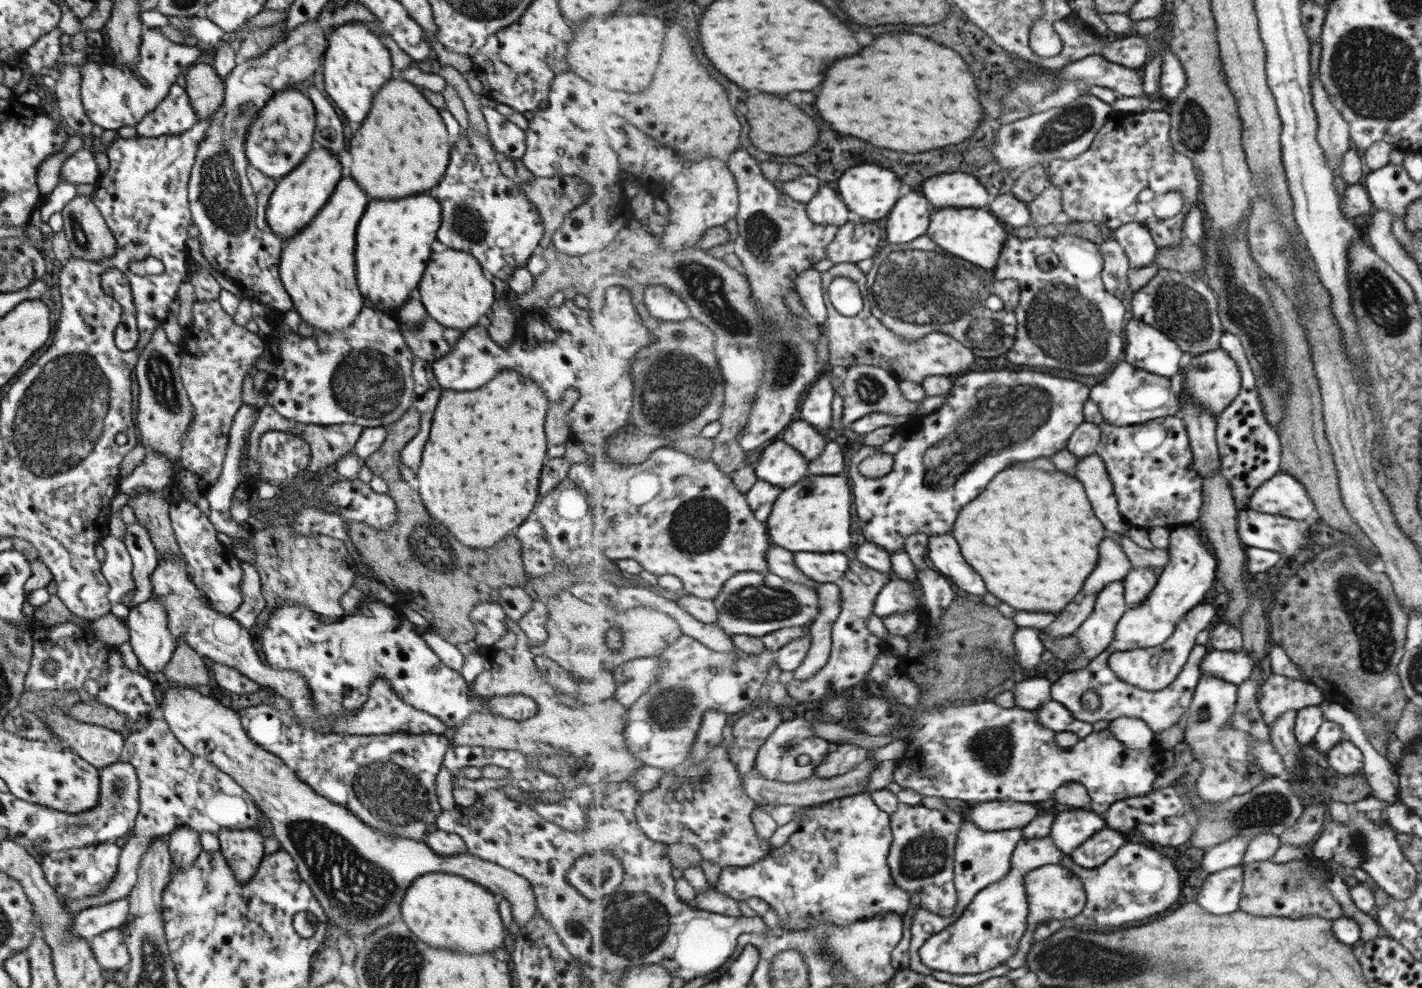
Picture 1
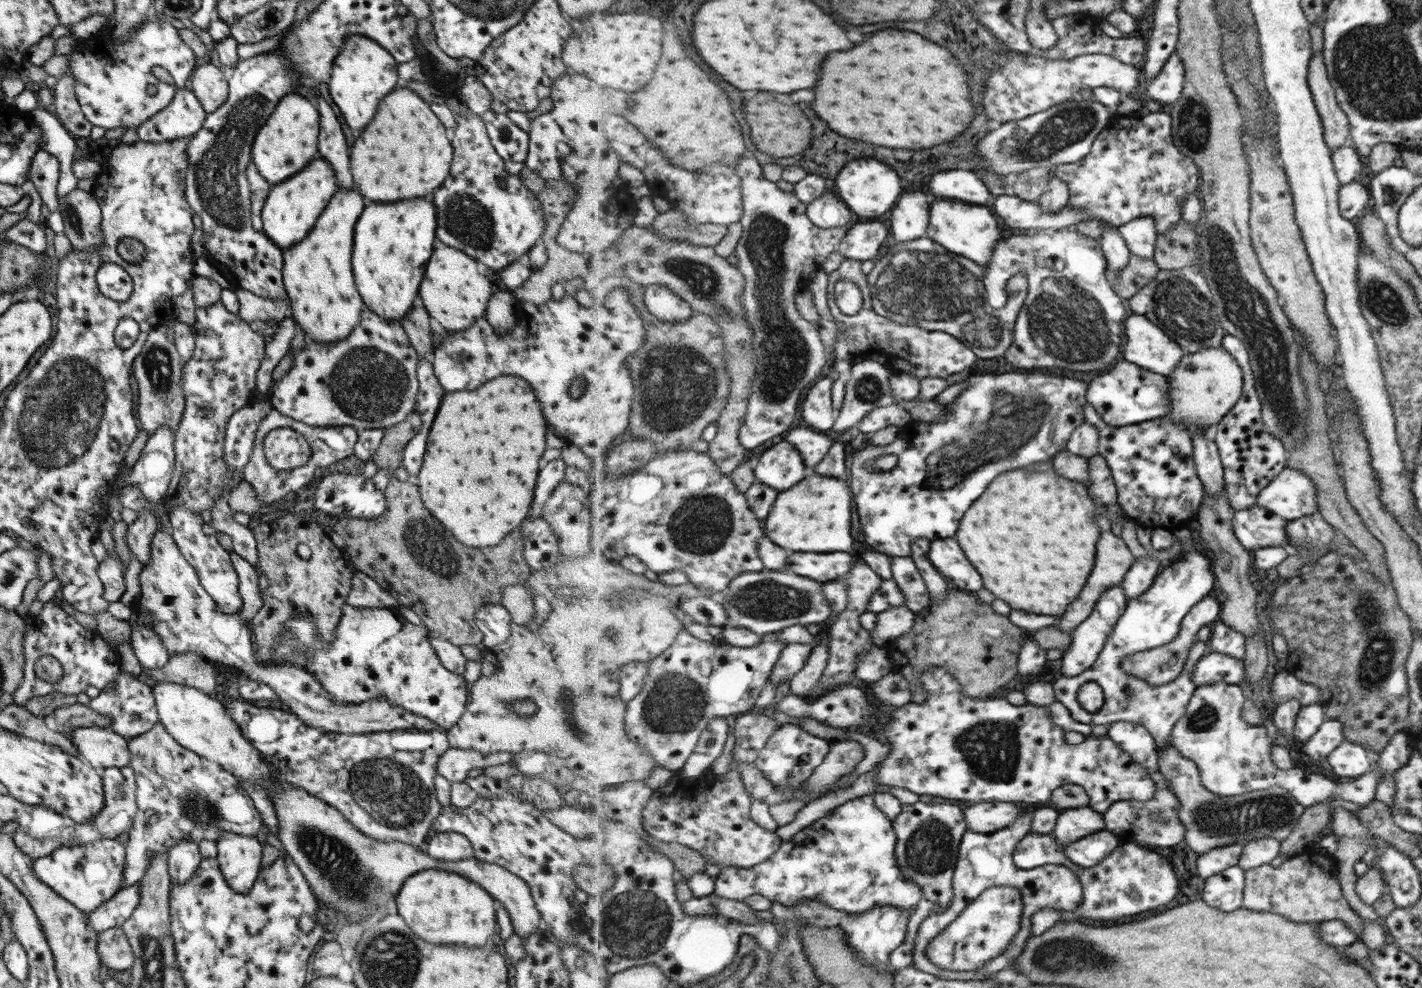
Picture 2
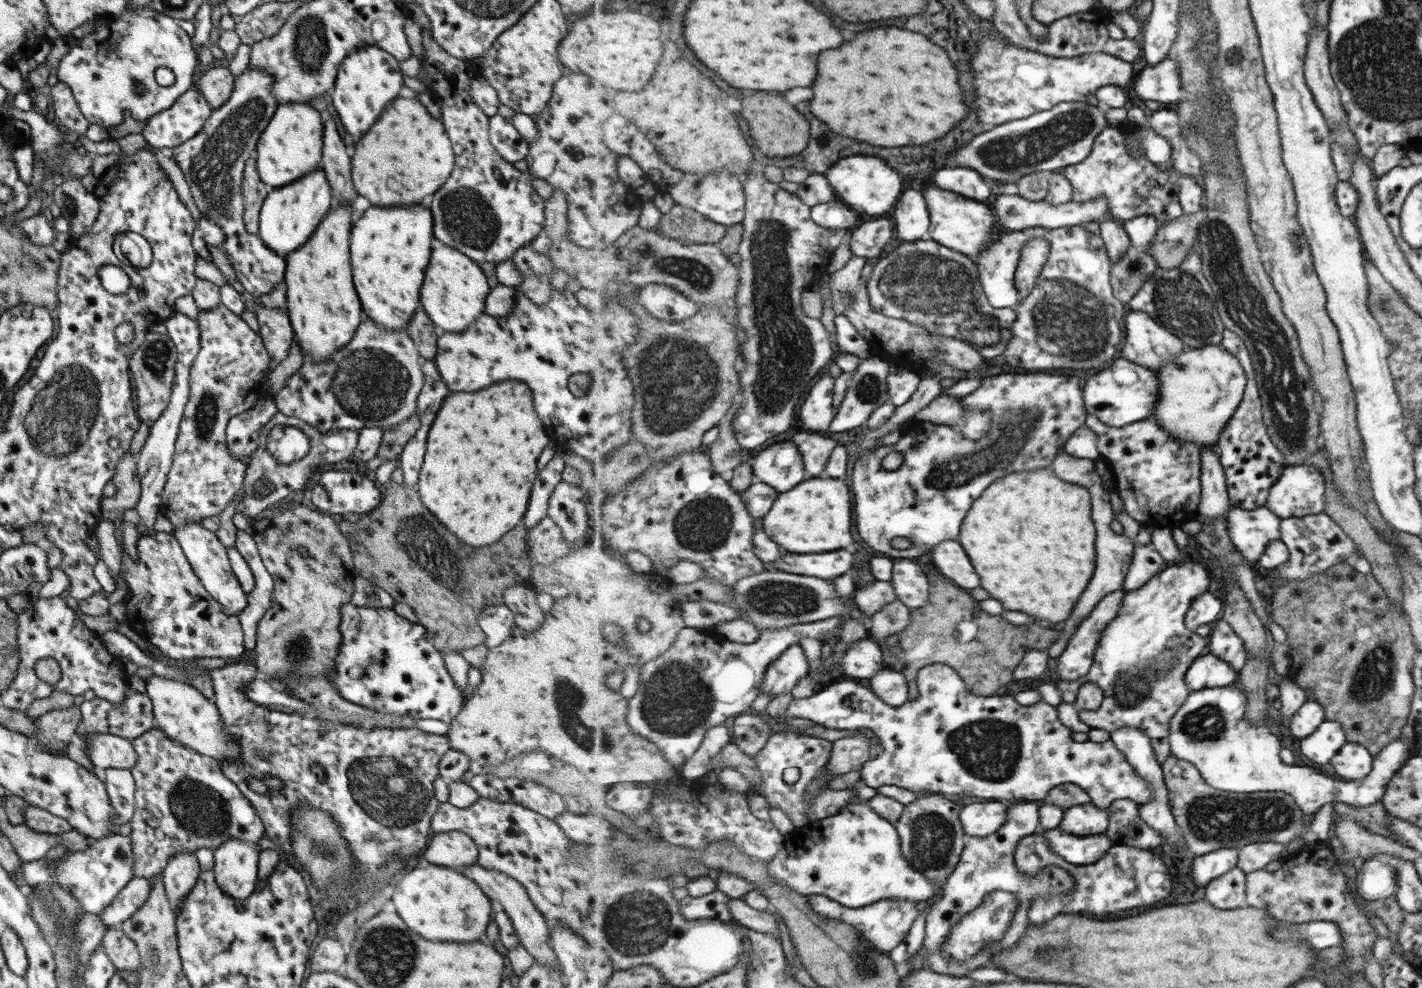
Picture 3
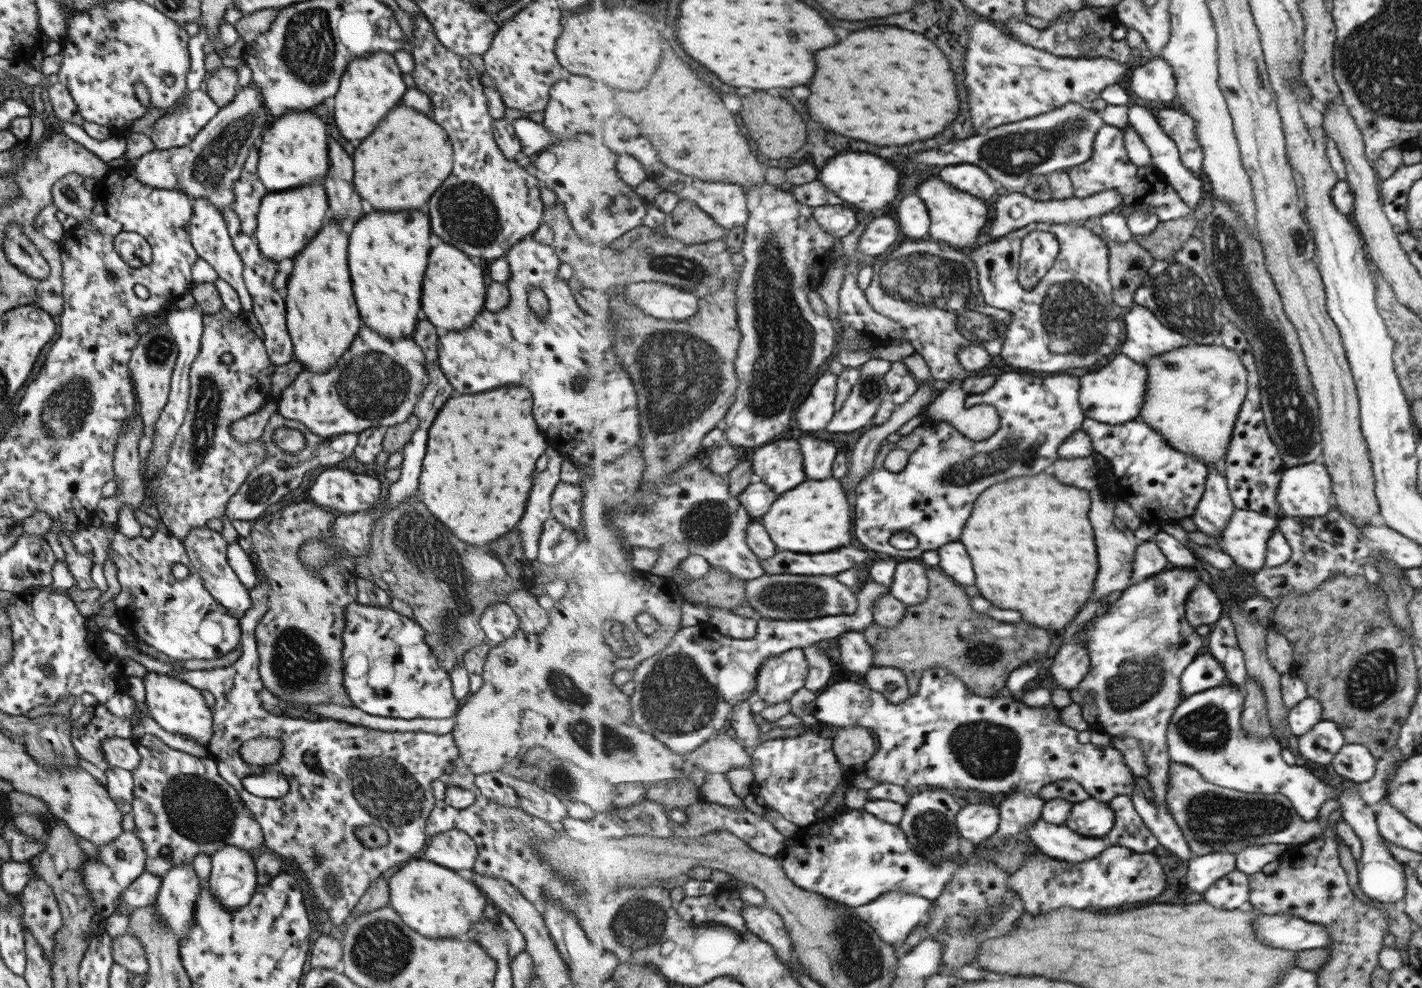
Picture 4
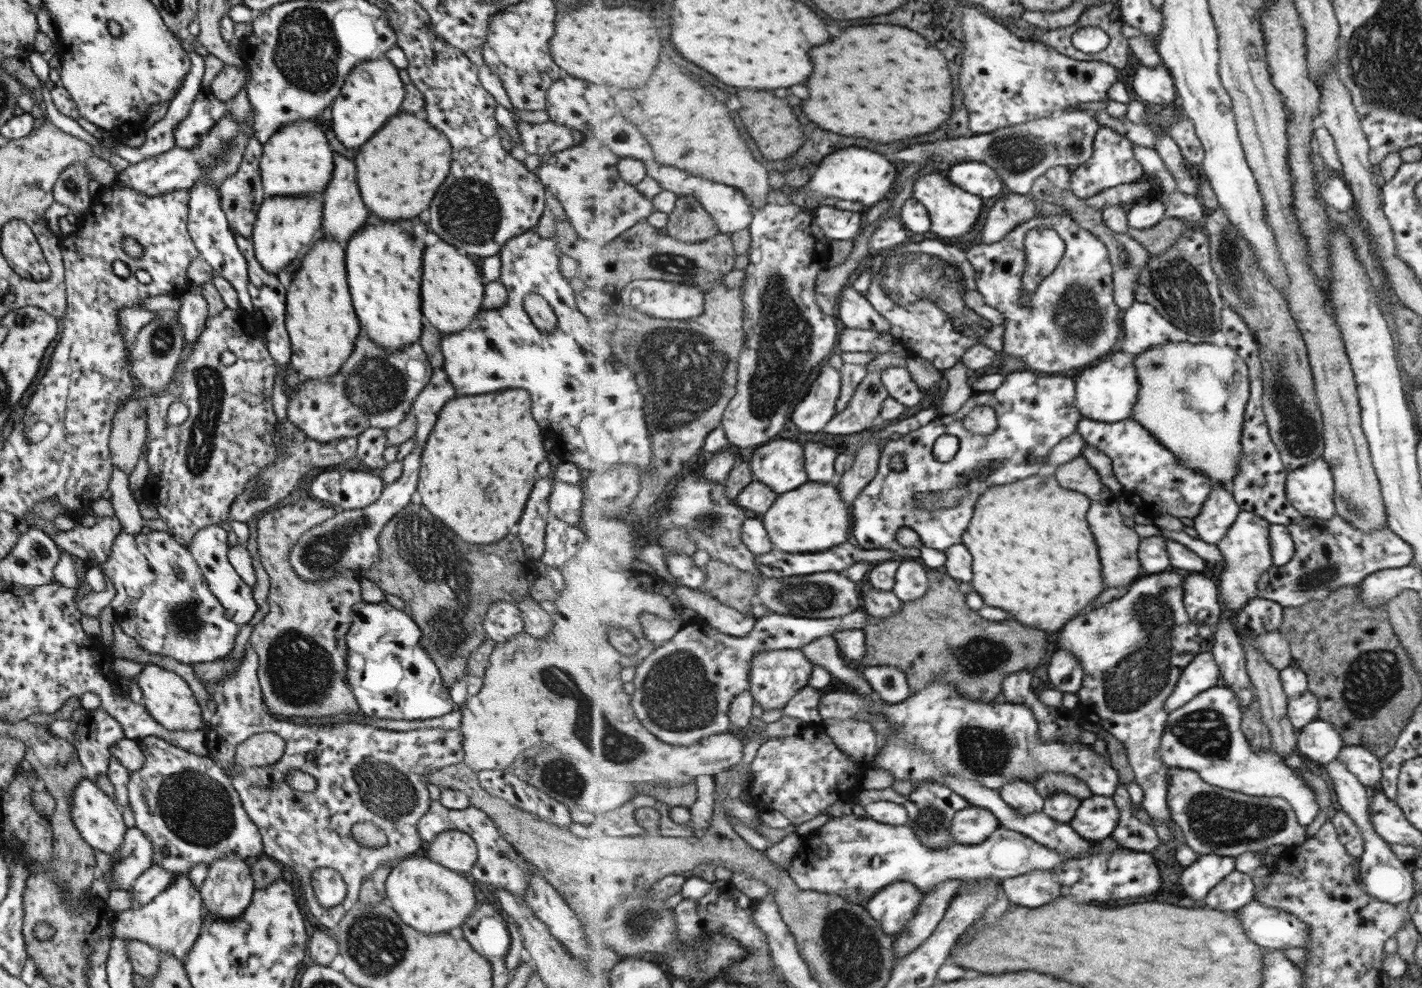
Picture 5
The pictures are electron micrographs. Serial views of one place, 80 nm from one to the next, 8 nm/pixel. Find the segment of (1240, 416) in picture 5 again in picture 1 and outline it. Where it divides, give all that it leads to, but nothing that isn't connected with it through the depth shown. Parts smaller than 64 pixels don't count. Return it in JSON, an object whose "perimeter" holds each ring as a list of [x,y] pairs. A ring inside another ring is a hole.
{"perimeter":[[[1224,348],[1188,356],[1181,374],[1185,378],[1181,393],[1191,395],[1204,409],[1210,410],[1216,416],[1223,413],[1240,396],[1243,389],[1240,365]]]}

